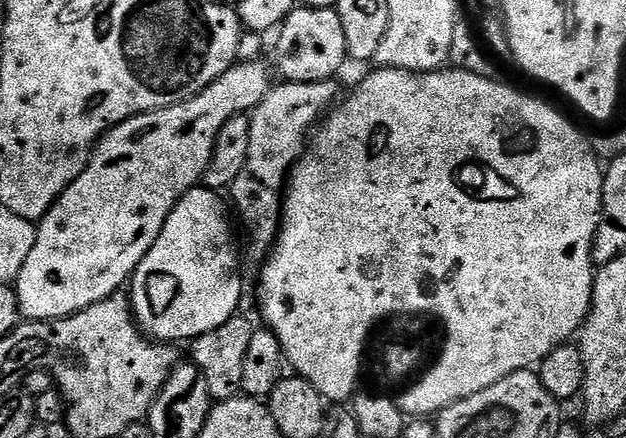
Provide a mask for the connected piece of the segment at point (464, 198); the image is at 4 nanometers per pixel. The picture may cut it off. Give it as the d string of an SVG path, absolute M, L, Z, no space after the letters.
M383 68L373 71L369 78L361 80L360 87L348 99L345 97L319 123L303 159L292 168L284 191L275 249L267 255L268 263L260 274L260 310L264 313L263 325L279 340L287 365L291 369L293 366L299 377L314 384L314 388L318 388L323 398L332 404L347 403L357 393L360 342L364 342L364 330L368 330L368 322L372 322L376 314L388 310L437 310L444 314L448 330L452 330L448 354L444 354L444 362L428 374L427 380L404 398L408 416L436 416L447 406L490 388L490 384L498 384L498 380L514 372L535 367L583 327L588 311L592 309L592 241L600 219L604 217L604 170L601 159L593 153L586 138L584 142L583 136L554 107L512 86L503 86L495 77L483 78L474 72L455 68L431 70L425 74Z

